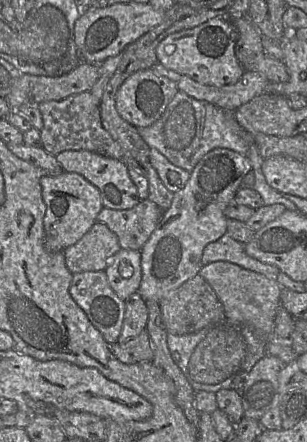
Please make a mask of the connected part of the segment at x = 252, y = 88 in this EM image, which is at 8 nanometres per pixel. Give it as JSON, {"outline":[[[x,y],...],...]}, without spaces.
{"outline":[[[158,62],[152,69],[157,74],[175,82],[179,90],[190,97],[232,112],[254,97],[264,93],[265,88],[271,83],[261,72],[245,71],[235,84],[215,87],[200,84],[186,75],[167,69]]]}

